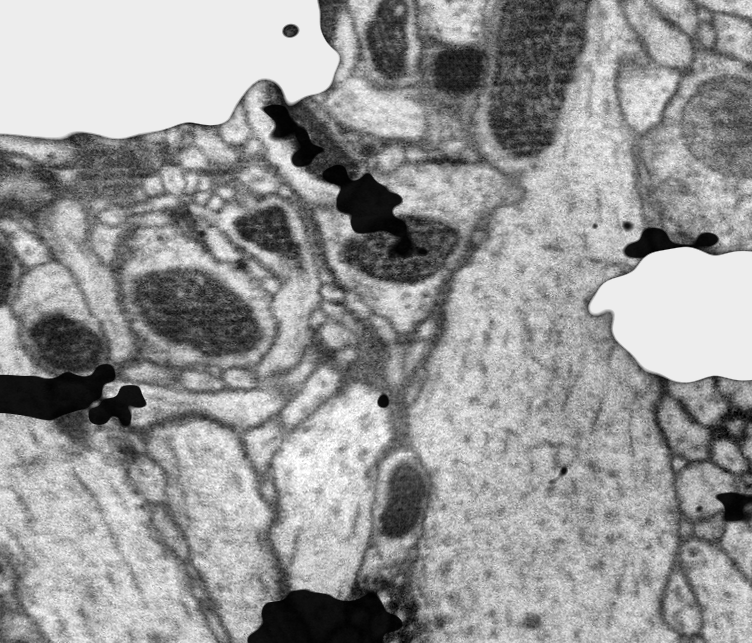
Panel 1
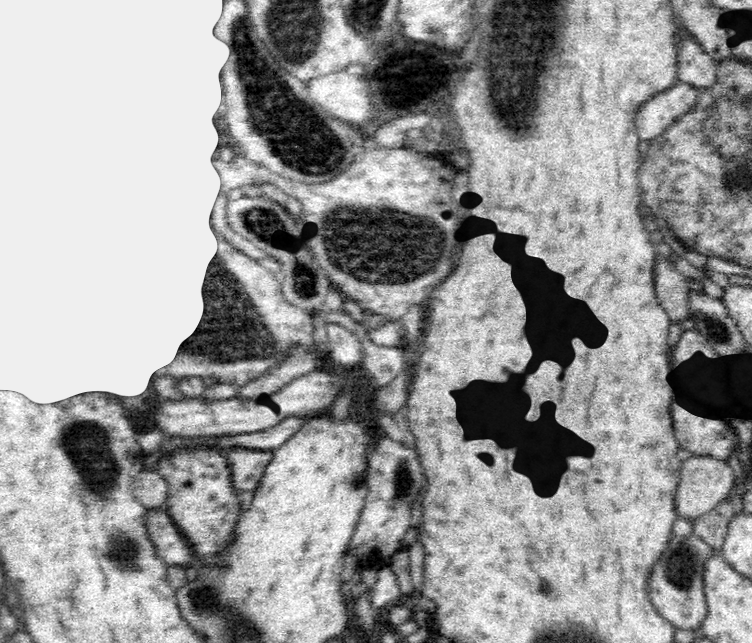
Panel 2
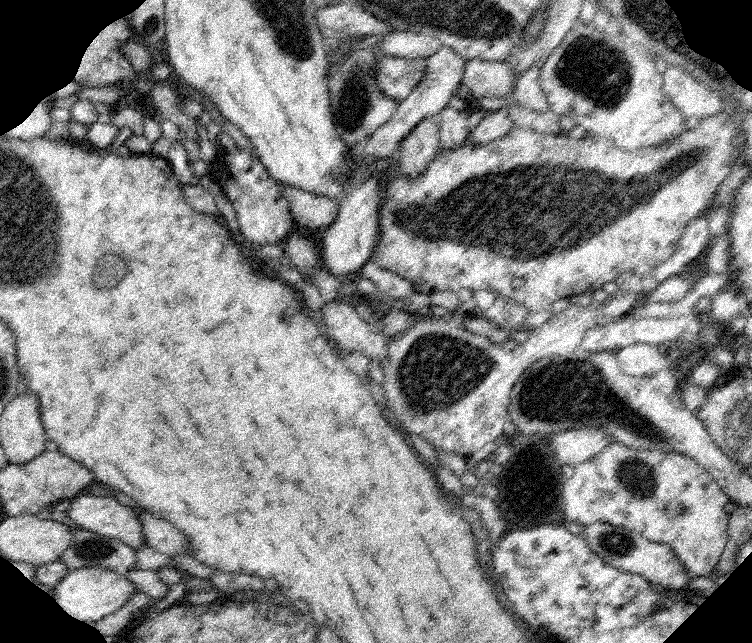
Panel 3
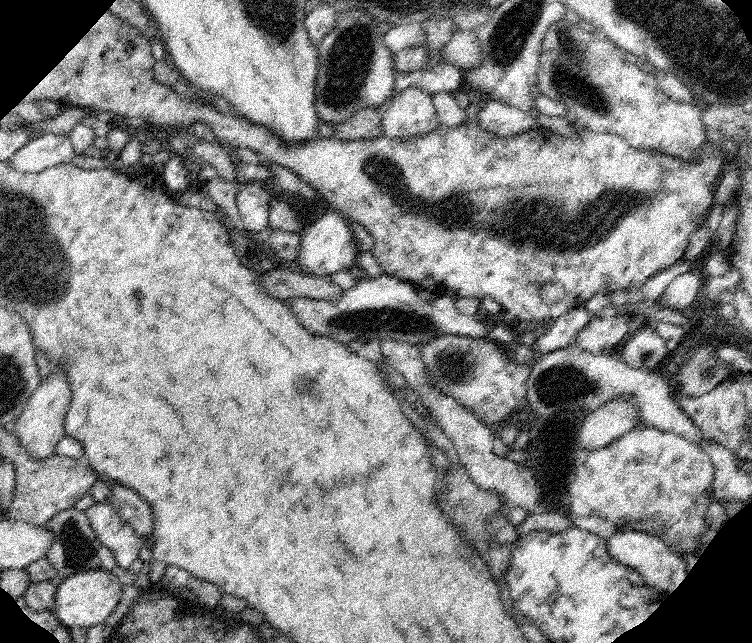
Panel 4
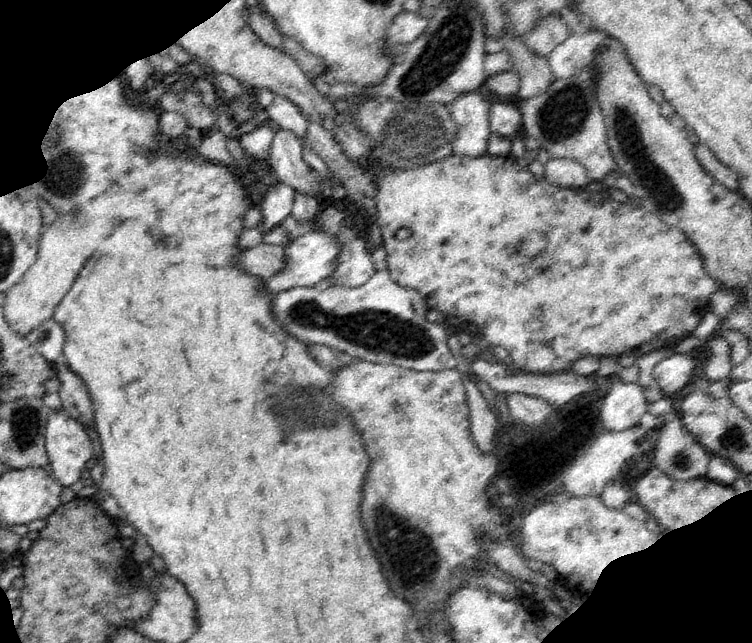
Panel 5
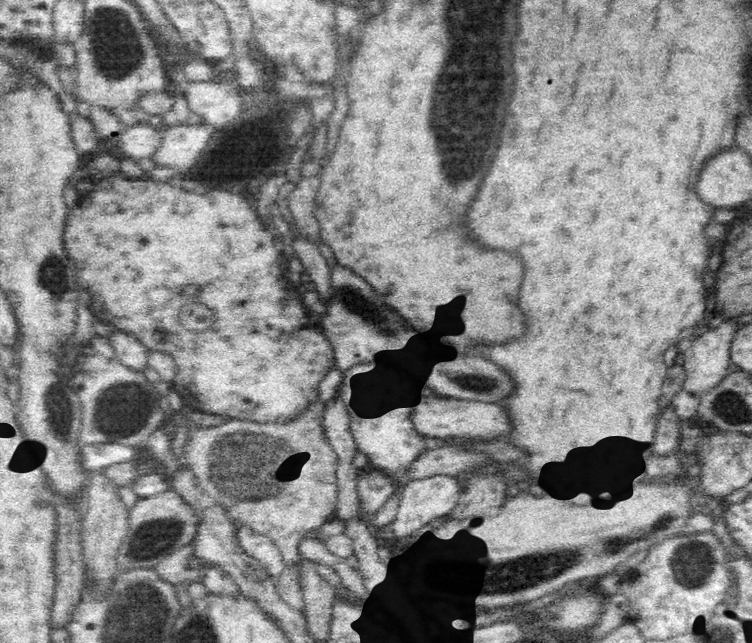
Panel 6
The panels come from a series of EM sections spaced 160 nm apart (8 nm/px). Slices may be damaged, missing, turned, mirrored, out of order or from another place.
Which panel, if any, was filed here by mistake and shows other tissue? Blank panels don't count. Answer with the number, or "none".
none

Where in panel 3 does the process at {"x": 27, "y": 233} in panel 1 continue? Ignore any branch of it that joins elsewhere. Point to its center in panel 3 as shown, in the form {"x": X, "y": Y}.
{"x": 692, "y": 98}

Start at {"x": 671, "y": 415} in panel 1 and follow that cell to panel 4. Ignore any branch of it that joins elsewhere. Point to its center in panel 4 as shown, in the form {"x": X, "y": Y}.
{"x": 44, "y": 488}

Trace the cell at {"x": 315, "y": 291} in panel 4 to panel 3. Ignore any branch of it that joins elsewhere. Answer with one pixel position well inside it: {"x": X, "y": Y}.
{"x": 345, "y": 329}

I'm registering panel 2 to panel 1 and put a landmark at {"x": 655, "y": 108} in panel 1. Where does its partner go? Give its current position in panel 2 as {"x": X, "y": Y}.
{"x": 664, "y": 101}

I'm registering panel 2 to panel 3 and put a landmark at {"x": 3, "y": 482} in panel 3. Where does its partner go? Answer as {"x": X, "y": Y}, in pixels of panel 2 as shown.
{"x": 744, "y": 469}

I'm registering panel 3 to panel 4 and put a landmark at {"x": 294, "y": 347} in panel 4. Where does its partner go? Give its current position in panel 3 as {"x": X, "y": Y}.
{"x": 289, "y": 368}

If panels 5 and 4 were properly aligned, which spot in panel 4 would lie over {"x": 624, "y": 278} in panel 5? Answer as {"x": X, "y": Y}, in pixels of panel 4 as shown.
{"x": 607, "y": 210}

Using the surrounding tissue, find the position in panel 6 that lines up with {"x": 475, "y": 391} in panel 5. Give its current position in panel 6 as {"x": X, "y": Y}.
{"x": 319, "y": 223}

